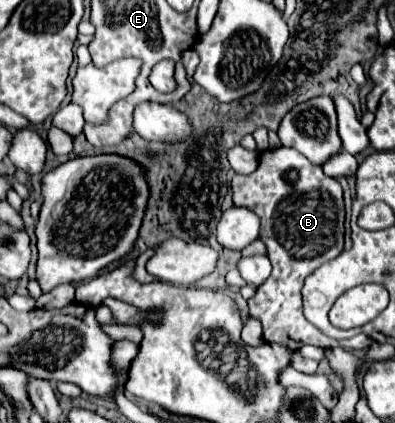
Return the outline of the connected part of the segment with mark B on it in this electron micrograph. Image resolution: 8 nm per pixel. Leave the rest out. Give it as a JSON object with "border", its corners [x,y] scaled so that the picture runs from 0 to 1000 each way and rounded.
{"border":[[[686,350],[661,359],[656,369],[656,392],[641,411],[605,416],[595,411],[585,426],[585,449],[590,449],[590,482],[600,487],[625,487],[635,492],[656,515],[661,515],[661,572],[676,582],[676,605],[691,624],[691,643],[681,662],[671,662],[641,704],[630,704],[630,742],[656,752],[666,766],[666,799],[671,809],[701,809],[716,813],[737,827],[757,827],[772,813],[792,813],[808,823],[848,823],[863,818],[873,827],[924,827],[939,818],[939,799],[924,790],[904,790],[884,804],[843,804],[813,780],[803,780],[772,747],[762,728],[762,676],[767,662],[808,634],[818,619],[848,610],[868,591],[868,525],[873,525],[873,487],[868,487],[868,449],[863,435],[848,421],[833,421],[813,392],[792,392],[767,364],[757,364],[742,350]]]}

